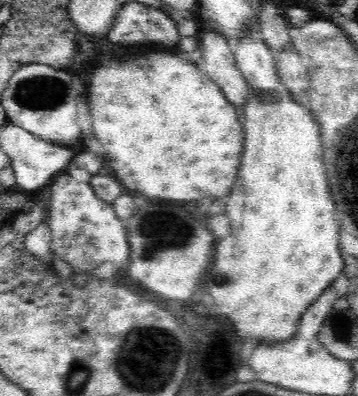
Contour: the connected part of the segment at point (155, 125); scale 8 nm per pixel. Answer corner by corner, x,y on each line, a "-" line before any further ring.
174,49
174,52
176,54
154,52
144,58
130,56
124,60
104,62
100,68
96,68
86,94
94,136
106,150
106,166
112,168
118,182
132,194
182,202
200,200
206,196
228,198
236,182
244,148
242,123
238,121
235,106
201,66
184,61
178,55
178,49

